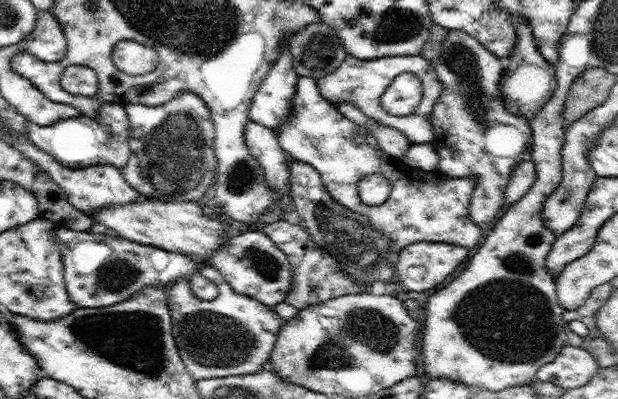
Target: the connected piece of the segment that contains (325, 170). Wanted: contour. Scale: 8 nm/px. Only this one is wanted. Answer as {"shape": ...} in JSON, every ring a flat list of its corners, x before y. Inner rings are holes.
{"shape":[[298,77,295,96,292,100,292,108,289,120,278,126,277,138,279,146,285,154,310,164,319,171,323,187,329,192,339,204,347,207,353,212,358,212,369,219,369,222,390,240,390,250,398,252,410,244,421,241,433,241,447,244,457,244,465,248,475,248,481,238,481,230,471,220,470,200,475,191,475,180,473,177,460,179,451,178,441,172,425,172,418,168,409,166,405,161,387,154,378,145,378,140,365,126,360,127,352,120,345,118,332,102,324,99,319,92,315,79,309,77],[380,172,389,181,393,189,388,199,381,205,369,206,364,204,357,194,357,184,367,174]]}

